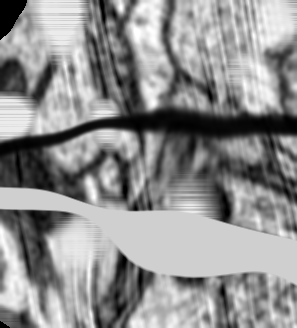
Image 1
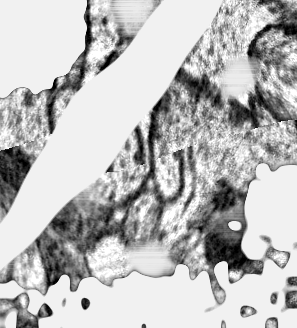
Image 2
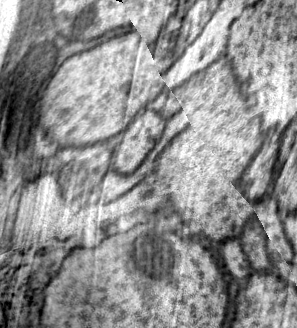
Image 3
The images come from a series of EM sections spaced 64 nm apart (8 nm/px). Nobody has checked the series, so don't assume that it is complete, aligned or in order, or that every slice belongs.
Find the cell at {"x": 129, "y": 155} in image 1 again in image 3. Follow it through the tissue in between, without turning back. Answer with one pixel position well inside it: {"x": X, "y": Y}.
{"x": 140, "y": 136}

